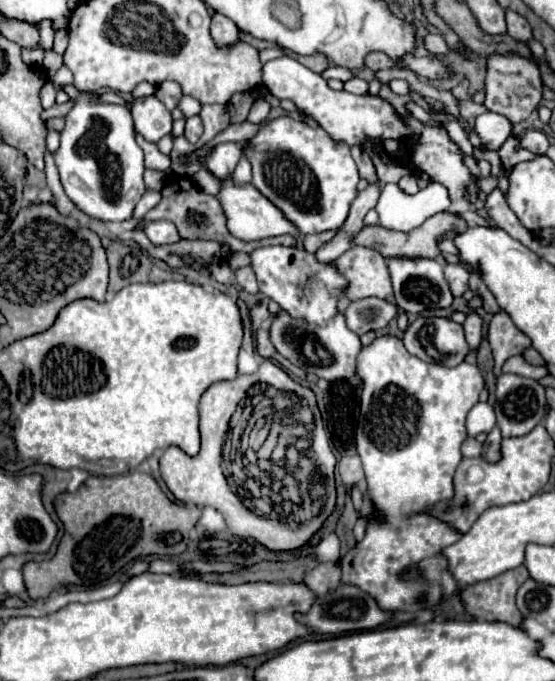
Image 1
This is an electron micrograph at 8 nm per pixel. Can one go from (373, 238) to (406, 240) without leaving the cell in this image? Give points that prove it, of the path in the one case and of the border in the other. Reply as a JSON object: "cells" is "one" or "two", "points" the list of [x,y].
{"cells":"one","points":[[389,240]]}

